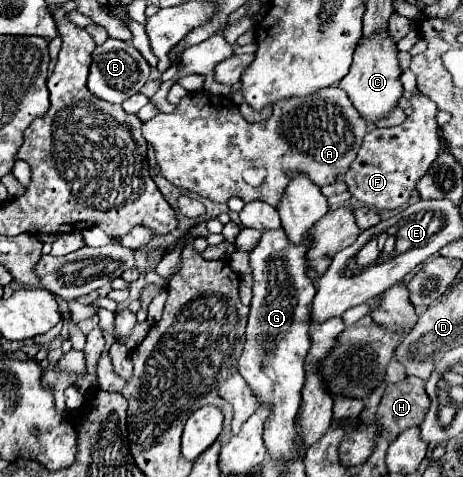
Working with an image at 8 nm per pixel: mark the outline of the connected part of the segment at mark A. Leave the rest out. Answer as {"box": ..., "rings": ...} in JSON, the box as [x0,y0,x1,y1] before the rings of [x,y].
{"box":[143,86,367,206],"rings":[[[329,86],[329,90],[319,90],[317,94],[305,98],[289,98],[289,102],[277,102],[273,106],[273,116],[267,122],[249,124],[239,114],[237,104],[223,100],[207,90],[189,92],[177,106],[175,112],[155,116],[143,124],[143,138],[153,146],[161,174],[169,178],[179,188],[197,192],[215,202],[227,202],[231,196],[241,196],[245,202],[265,200],[277,206],[285,186],[285,172],[305,172],[317,186],[327,186],[337,182],[357,158],[357,152],[367,134],[367,124],[357,116],[353,102],[339,86]]]}

